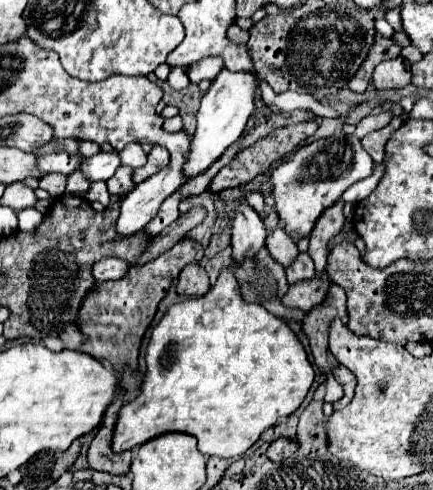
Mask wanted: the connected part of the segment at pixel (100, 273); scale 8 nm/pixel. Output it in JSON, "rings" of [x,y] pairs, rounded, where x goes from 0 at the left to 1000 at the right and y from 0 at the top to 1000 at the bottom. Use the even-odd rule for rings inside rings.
{"rings":[[[240,524],[240,533],[226,533],[212,545],[212,561],[217,561],[222,578],[282,569],[291,557],[296,557],[296,537],[268,529],[268,524]]]}

